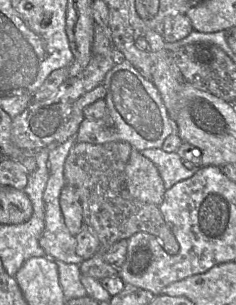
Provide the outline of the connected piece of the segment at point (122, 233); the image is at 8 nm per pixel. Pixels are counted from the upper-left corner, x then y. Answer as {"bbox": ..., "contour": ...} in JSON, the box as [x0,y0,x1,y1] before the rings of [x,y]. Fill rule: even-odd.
{"bbox":[64,141,179,281],"contour":[[[124,141],[104,144],[76,142],[64,164],[65,183],[74,188],[83,211],[83,222],[91,227],[98,237],[100,248],[95,255],[84,260],[79,266],[82,275],[99,281],[119,275],[119,269],[104,260],[104,254],[115,242],[128,239],[139,232],[156,236],[164,250],[170,255],[179,252],[179,244],[166,224],[159,206],[143,203],[128,191],[125,167],[131,153],[131,145]]]}

